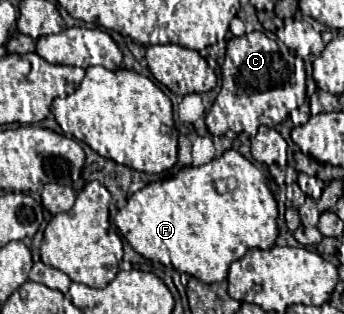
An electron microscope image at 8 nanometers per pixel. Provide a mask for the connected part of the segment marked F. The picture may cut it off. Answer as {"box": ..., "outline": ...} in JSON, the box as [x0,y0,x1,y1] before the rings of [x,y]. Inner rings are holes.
{"box":[115,150,277,282],"outline":[[[225,150],[221,158],[203,166],[183,166],[173,178],[157,180],[135,192],[117,212],[115,224],[127,242],[149,260],[173,266],[179,272],[191,274],[201,282],[221,282],[227,278],[231,262],[239,260],[249,248],[267,250],[277,240],[277,202],[267,188],[267,180],[237,150]]]}

